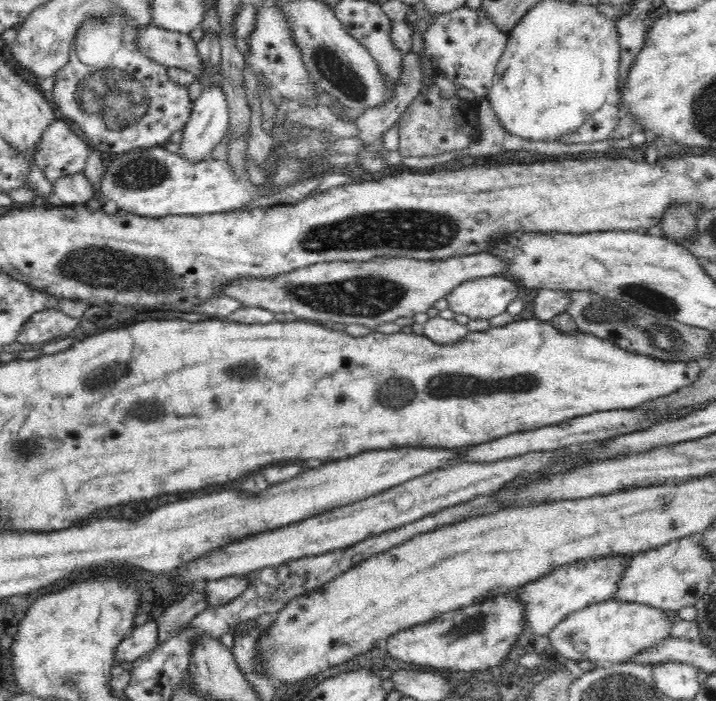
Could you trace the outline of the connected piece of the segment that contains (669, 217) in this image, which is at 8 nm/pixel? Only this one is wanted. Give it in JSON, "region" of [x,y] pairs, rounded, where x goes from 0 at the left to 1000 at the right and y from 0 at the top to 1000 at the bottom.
{"region":[[[939,292],[927,301],[920,320],[923,337],[953,348],[961,340],[969,340],[972,310],[966,292]]]}

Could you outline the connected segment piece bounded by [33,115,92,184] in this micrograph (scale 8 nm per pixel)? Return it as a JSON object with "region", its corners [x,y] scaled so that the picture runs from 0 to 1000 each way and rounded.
{"region":[[[81,164],[78,174],[61,185],[46,224],[50,238],[74,262],[84,254],[116,247],[127,215]]]}

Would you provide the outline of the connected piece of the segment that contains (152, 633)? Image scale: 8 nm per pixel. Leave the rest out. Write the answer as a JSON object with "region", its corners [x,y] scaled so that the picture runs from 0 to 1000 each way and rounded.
{"region":[[[196,884],[184,899],[184,904],[166,916],[166,922],[159,930],[162,946],[187,946],[193,939],[200,939],[219,924],[219,912],[219,887]]]}

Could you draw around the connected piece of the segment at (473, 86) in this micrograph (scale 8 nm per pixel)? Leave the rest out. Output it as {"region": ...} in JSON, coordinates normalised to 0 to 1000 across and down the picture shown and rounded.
{"region":[[[648,7],[623,20],[610,20],[591,53],[594,77],[599,77],[608,110],[619,104],[635,121],[659,128],[669,138],[679,138],[687,123],[693,90],[698,86],[711,50],[701,47],[690,30],[672,11]]]}

